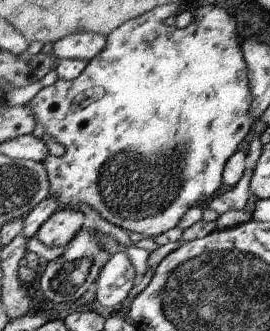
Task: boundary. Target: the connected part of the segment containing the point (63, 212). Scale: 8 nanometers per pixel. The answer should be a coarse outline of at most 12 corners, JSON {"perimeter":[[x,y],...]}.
{"perimeter":[[62,206],[37,230],[47,247],[66,246],[82,231],[79,209]]}

